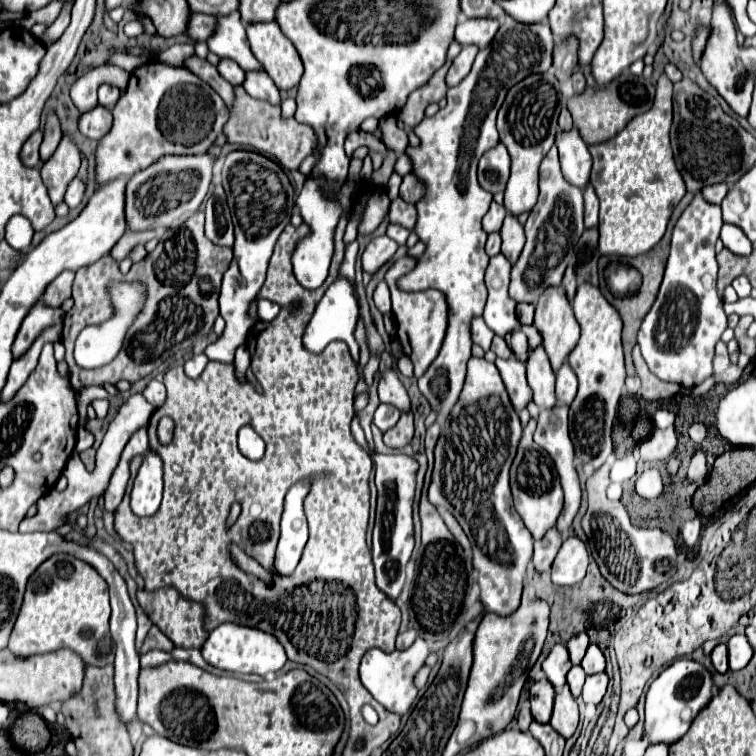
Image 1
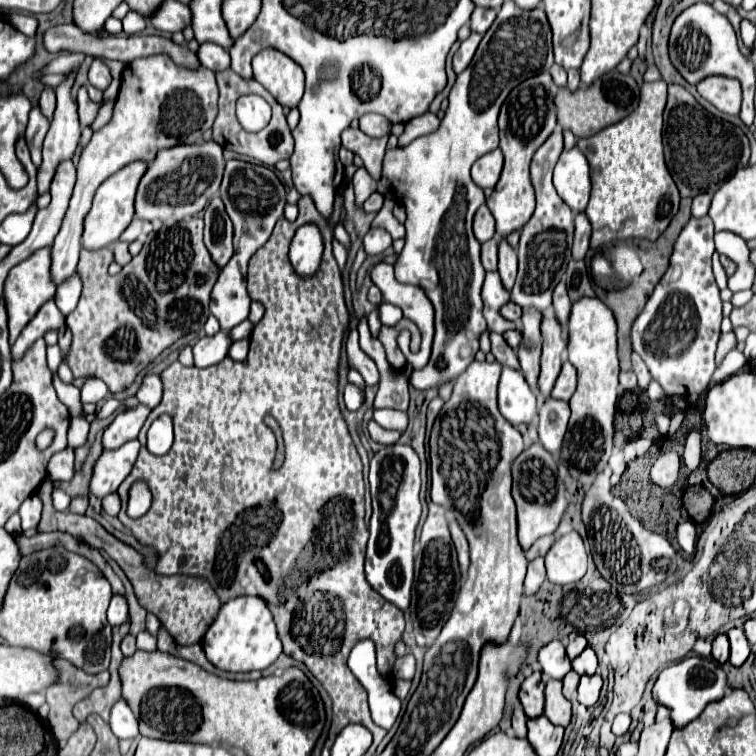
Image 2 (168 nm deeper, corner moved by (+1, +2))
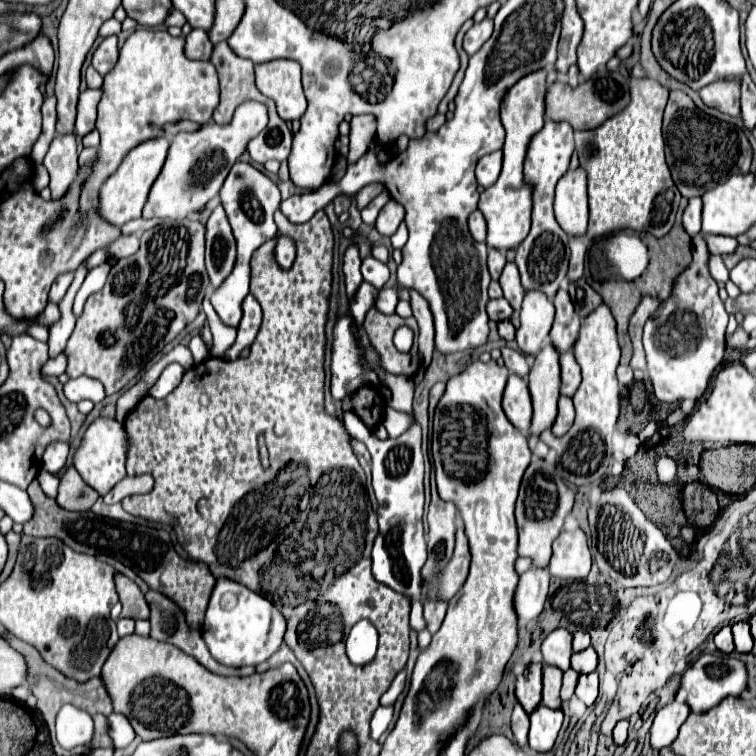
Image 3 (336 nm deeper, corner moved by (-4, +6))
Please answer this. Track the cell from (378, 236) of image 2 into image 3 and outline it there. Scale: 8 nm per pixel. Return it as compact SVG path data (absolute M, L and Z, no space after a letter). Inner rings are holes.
M390 198L388 204L380 210L380 216L376 220L376 230L382 236L392 236L402 220L404 220L404 208L396 200Z

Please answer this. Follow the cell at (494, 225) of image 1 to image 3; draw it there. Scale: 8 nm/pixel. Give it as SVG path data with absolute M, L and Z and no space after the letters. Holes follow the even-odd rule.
M480 210L470 214L468 226L470 226L470 234L472 234L472 238L476 242L484 242L486 240L486 224L484 224L484 214Z

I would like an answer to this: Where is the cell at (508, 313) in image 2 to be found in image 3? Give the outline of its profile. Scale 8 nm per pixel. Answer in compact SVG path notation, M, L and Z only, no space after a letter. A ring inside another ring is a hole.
M498 298L498 300L490 300L488 302L488 316L494 322L502 322L502 320L510 320L514 314L514 308L508 304L508 300Z

